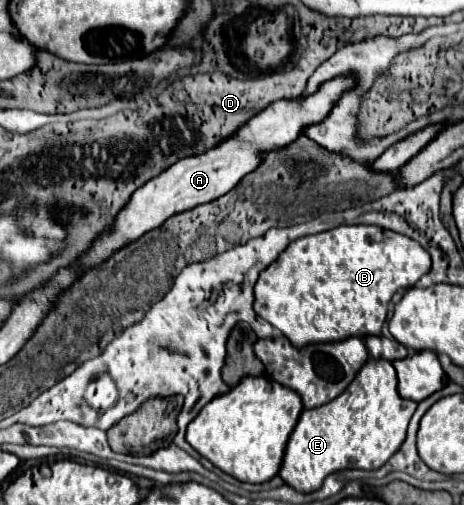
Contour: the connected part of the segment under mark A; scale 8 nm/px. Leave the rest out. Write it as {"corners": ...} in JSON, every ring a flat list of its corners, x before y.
{"corners":[[335,77,327,81,315,95,311,97,299,97,297,101,277,101,257,113,253,119,249,119,241,131,235,133,235,137,223,141,215,149,209,149,207,153,185,157,183,161,177,161,177,165,171,165,165,169,165,173,153,177,143,187,139,187,131,201,119,211,115,217,115,225,111,233,105,233,93,243,93,249,81,259,83,265,97,265,97,261,103,261,113,251,121,249,129,241,135,241,149,229,155,229,161,225,161,221,169,219,175,213,193,209,201,203,209,203,221,195,225,195,229,189,233,189,241,177,251,173,259,161,261,153,267,149,279,149,281,145,289,145,289,141,295,141,299,133,305,129,305,125,317,123,325,119,325,113,331,111,333,103,341,97,341,93,349,87,353,87,353,77]]}

